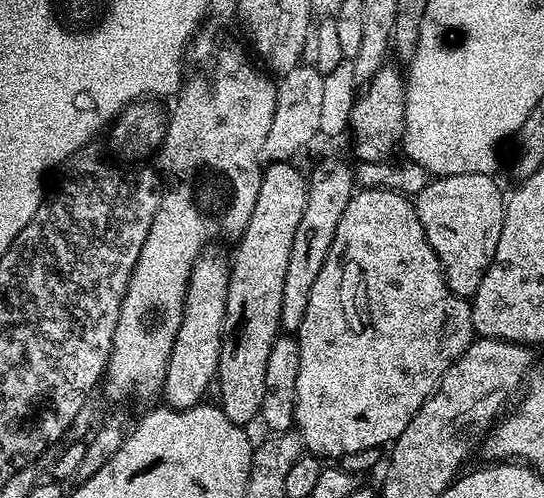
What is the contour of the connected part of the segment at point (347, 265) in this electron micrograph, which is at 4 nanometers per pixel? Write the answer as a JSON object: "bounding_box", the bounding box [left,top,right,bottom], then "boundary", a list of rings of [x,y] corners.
{"bounding_box":[294,188,475,459],"boundary":[[[360,188],[352,193],[345,211],[341,214],[341,223],[337,223],[333,247],[329,247],[329,255],[325,255],[325,263],[313,282],[313,291],[309,291],[309,307],[305,307],[305,319],[301,319],[301,327],[297,330],[301,367],[297,371],[294,428],[303,441],[304,450],[320,459],[338,459],[353,451],[390,446],[399,438],[401,431],[409,427],[409,419],[417,415],[419,408],[435,392],[443,372],[471,346],[475,336],[470,300],[458,297],[447,285],[441,263],[425,235],[425,227],[421,227],[421,219],[417,219],[414,204],[404,194],[394,193],[392,189]]]}

